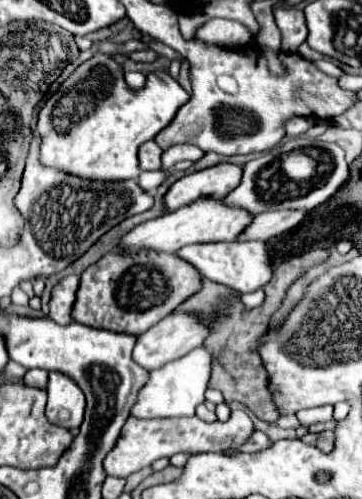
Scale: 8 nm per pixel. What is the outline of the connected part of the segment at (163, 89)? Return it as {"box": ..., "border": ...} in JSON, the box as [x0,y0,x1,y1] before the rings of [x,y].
{"box":[37,54,189,182],"border":[[[95,54],[91,60],[83,62],[45,102],[37,120],[37,132],[41,136],[41,164],[55,166],[83,180],[99,182],[117,182],[117,180],[137,180],[141,174],[137,150],[143,142],[153,140],[159,130],[163,130],[175,116],[175,112],[189,100],[189,94],[165,72],[147,74],[145,88],[133,92],[125,86],[123,66],[117,64],[111,56]]]}

